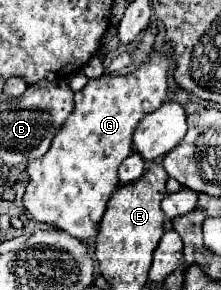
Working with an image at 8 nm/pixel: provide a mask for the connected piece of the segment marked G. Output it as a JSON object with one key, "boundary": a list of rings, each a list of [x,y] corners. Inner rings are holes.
{"boundary":[[[150,53],[148,61],[138,71],[130,75],[104,75],[100,79],[90,79],[88,85],[74,95],[74,111],[66,119],[64,127],[56,133],[48,155],[32,159],[28,163],[30,181],[22,203],[30,211],[34,221],[48,223],[80,241],[90,239],[98,233],[106,203],[118,187],[118,167],[132,153],[132,133],[136,129],[136,123],[140,123],[144,115],[156,111],[156,107],[162,105],[168,93],[168,65],[170,59],[166,57],[166,53]]]}

